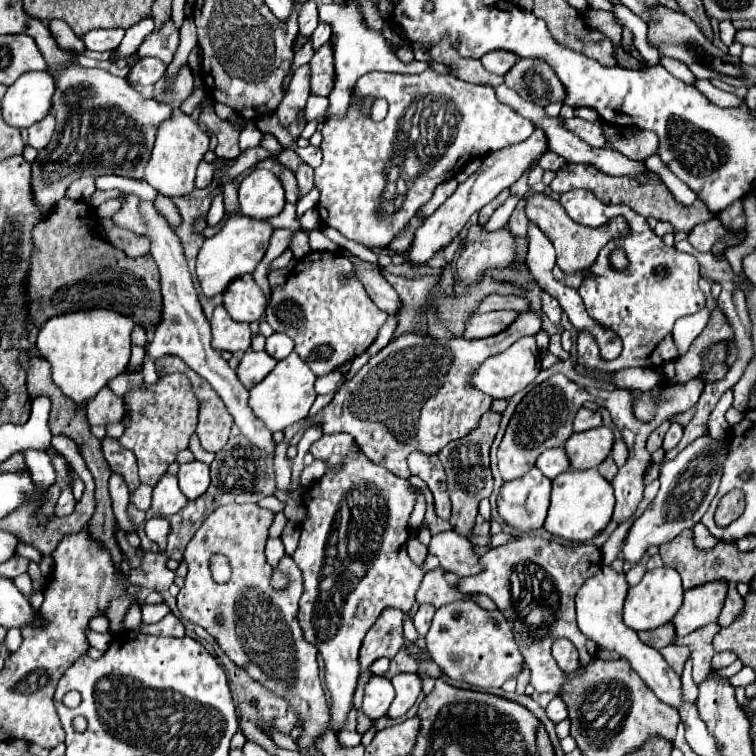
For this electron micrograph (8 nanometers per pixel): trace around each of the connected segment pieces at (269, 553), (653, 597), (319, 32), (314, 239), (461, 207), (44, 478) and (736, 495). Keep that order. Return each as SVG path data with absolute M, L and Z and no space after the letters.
M270 538L266 542L266 558L272 566L278 564L278 560L284 556L284 546L282 546L282 540L280 538Z
M660 566L660 568L648 570L642 582L628 590L628 596L624 602L624 624L638 632L638 630L652 630L670 622L682 604L682 594L684 590L682 590L680 574L676 574L672 568Z
M320 22L318 24L318 28L314 30L314 34L310 36L310 42L312 42L312 48L314 48L314 52L322 46L322 44L326 44L328 40L330 40L330 28L328 28L328 24L324 24L324 22Z
M320 229L308 230L309 243L313 251L335 252L338 245L325 237Z
M536 130L532 132L532 136L520 144L514 144L510 148L504 148L504 150L498 150L498 152L492 152L488 156L484 156L484 164L478 172L474 172L464 184L460 184L456 188L456 192L432 214L428 216L422 226L416 230L414 234L414 240L412 240L412 246L408 250L408 260L414 268L418 266L426 266L426 262L440 250L444 250L458 234L460 230L466 226L466 222L470 220L470 216L474 212L478 212L482 206L486 206L490 200L494 200L504 188L512 186L522 174L524 170L530 166L532 160L540 158L544 152L548 150L548 144L546 144L546 136L542 130Z
M26 450L24 458L26 458L34 486L46 490L56 482L56 470L52 466L50 456L44 456L44 452L38 452L38 450Z
M732 490L720 500L720 504L716 508L716 514L714 514L714 520L716 520L718 526L728 526L742 512L744 512L744 492L742 490Z

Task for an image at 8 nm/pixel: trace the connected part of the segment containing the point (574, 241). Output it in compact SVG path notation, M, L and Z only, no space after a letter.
M538 194L538 196L532 196L530 200L526 200L526 216L530 218L532 224L536 224L546 236L548 240L554 244L556 248L556 264L562 268L562 272L570 274L570 272L584 272L588 270L598 252L614 238L618 236L624 236L624 232L628 230L626 222L618 216L614 218L608 226L604 228L588 228L588 226L580 226L576 224L574 220L570 220L570 216L566 216L566 210L560 206L560 202L544 196L544 194Z

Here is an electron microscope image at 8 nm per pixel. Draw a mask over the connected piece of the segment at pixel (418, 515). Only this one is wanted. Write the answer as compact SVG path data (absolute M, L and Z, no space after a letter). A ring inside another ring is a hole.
M418 490L416 494L418 494L418 500L416 500L416 508L414 508L412 516L410 516L410 528L412 528L412 532L416 532L416 530L420 528L422 520L424 520L424 510L426 510L426 504L424 504L424 496L422 496L422 492Z

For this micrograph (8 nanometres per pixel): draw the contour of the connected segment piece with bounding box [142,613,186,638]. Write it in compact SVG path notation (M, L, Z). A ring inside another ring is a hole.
M172 613L167 614L164 620L160 620L158 626L144 626L144 624L142 624L142 632L148 635L163 637L180 638L186 636L184 624Z

